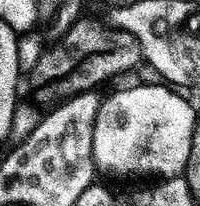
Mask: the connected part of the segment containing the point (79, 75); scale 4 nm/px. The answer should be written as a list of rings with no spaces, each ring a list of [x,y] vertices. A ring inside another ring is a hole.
[[[82,18],[74,22],[71,30],[63,34],[37,61],[33,69],[28,69],[27,80],[33,87],[32,99],[41,100],[46,104],[56,101],[58,98],[78,96],[81,92],[100,89],[104,80],[112,76],[121,76],[124,72],[132,73],[143,57],[139,42],[127,30],[113,27],[112,23],[101,20],[88,20]]]

